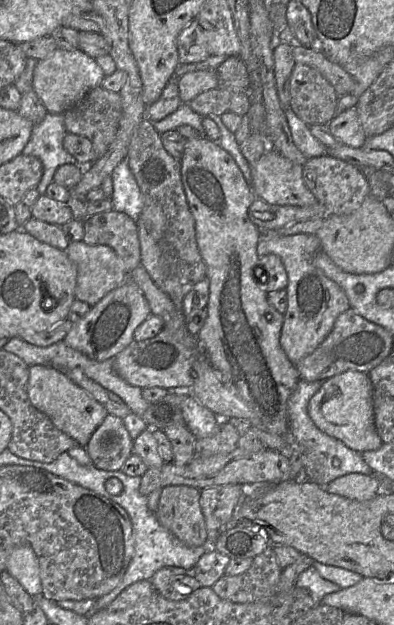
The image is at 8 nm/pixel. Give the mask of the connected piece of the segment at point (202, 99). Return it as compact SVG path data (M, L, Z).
M218 87L197 95L188 104L202 117L210 114L220 117L225 112L245 116L250 107L250 95L248 91L233 92Z

